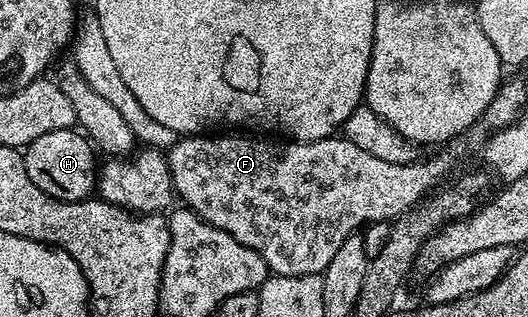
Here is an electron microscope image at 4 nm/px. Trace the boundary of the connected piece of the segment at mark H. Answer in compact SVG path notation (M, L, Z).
M75 128L65 130L49 130L49 134L41 134L33 143L28 144L23 152L25 170L29 170L29 178L58 200L86 200L97 188L96 149L90 139L82 131Z

